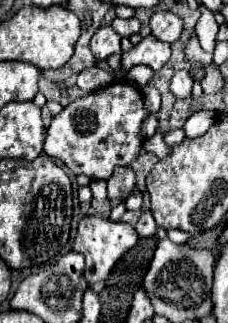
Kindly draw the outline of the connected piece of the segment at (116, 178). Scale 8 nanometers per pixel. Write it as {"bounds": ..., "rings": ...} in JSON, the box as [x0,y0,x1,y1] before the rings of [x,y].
{"bounds":[108,166,136,200],"rings":[[[120,166],[118,170],[114,170],[114,174],[108,178],[108,198],[116,200],[122,198],[126,200],[132,190],[136,186],[136,174],[132,172],[132,168],[124,168]]]}

